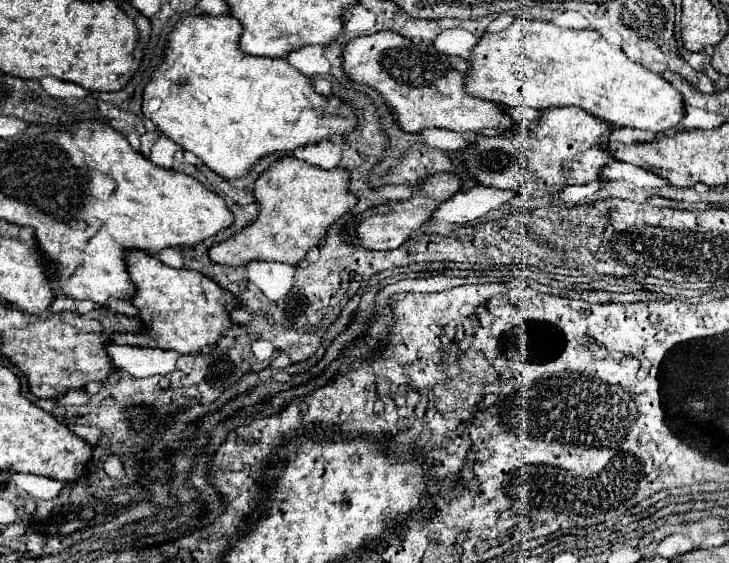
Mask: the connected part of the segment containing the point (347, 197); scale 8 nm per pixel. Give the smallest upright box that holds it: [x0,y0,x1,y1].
[208,157,356,267]

